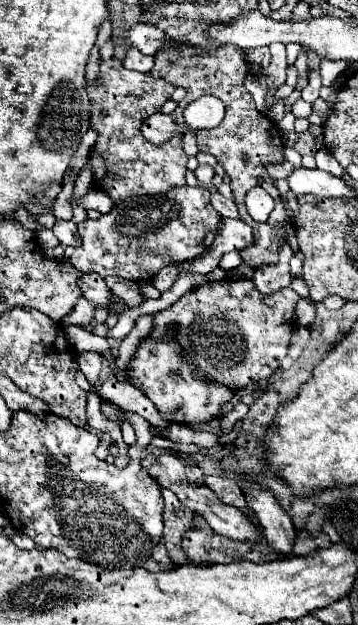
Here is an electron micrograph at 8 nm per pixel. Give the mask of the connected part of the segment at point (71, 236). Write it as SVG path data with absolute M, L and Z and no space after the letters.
M58 219L56 225L52 227L52 231L60 239L62 245L78 247L78 231L76 231L76 223L74 221L62 221L62 219Z

